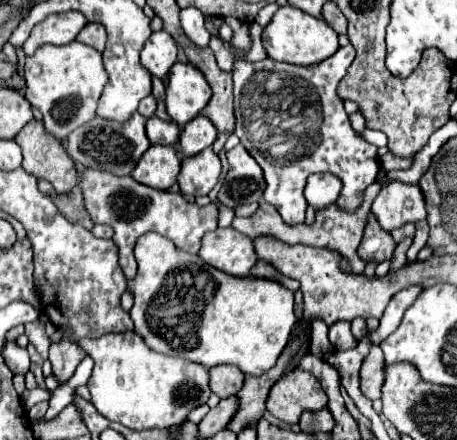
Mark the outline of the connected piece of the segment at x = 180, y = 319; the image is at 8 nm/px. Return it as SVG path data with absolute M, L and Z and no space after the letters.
M148 233L138 239L136 261L136 277L128 281L126 289L134 295L130 317L134 321L134 331L142 335L150 349L200 363L206 369L226 363L236 365L242 373L262 375L274 367L296 327L292 291L280 287L280 283L272 283L272 279L264 281L256 277L232 277L228 273L220 273L218 269L206 265L198 255L188 255L176 249L170 239L156 233Z

